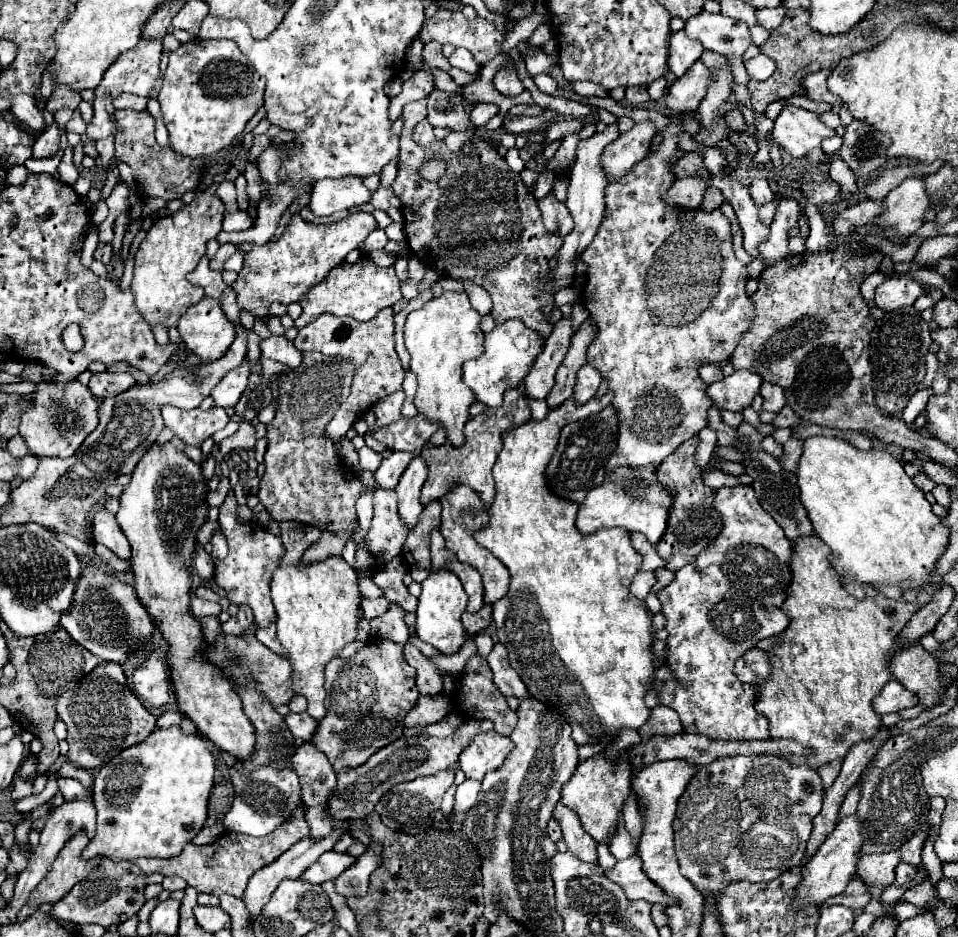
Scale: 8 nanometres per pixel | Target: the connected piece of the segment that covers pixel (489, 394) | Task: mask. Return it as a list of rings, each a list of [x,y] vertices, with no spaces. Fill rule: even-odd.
[[[508,320],[486,334],[484,348],[486,350],[478,360],[470,360],[464,364],[464,382],[474,390],[480,402],[484,402],[490,408],[498,408],[502,406],[504,392],[510,388],[518,388],[524,382],[526,374],[530,372],[538,354],[544,348],[544,339],[520,320]]]

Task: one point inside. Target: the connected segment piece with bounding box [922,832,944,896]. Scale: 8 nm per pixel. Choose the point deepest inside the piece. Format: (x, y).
(929, 861)

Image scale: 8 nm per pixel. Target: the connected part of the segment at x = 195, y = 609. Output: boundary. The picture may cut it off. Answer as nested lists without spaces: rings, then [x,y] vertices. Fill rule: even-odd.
[[[192,596],[190,610],[192,610],[194,618],[204,618],[204,616],[218,616],[222,608],[218,602],[208,602],[208,600],[202,600],[198,596]]]

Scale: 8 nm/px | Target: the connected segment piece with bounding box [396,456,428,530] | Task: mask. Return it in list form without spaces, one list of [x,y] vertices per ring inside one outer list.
[[[416,456],[402,474],[400,484],[396,486],[398,514],[406,522],[408,530],[412,530],[418,524],[418,514],[422,512],[418,498],[420,498],[420,488],[426,482],[426,474],[428,474],[426,462],[420,456]]]

